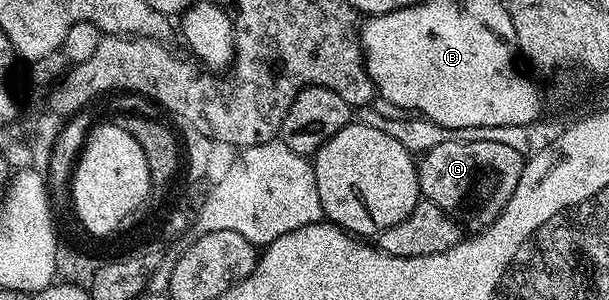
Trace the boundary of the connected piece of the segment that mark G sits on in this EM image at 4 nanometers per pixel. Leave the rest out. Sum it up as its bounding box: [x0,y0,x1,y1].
[418,139,525,229]

